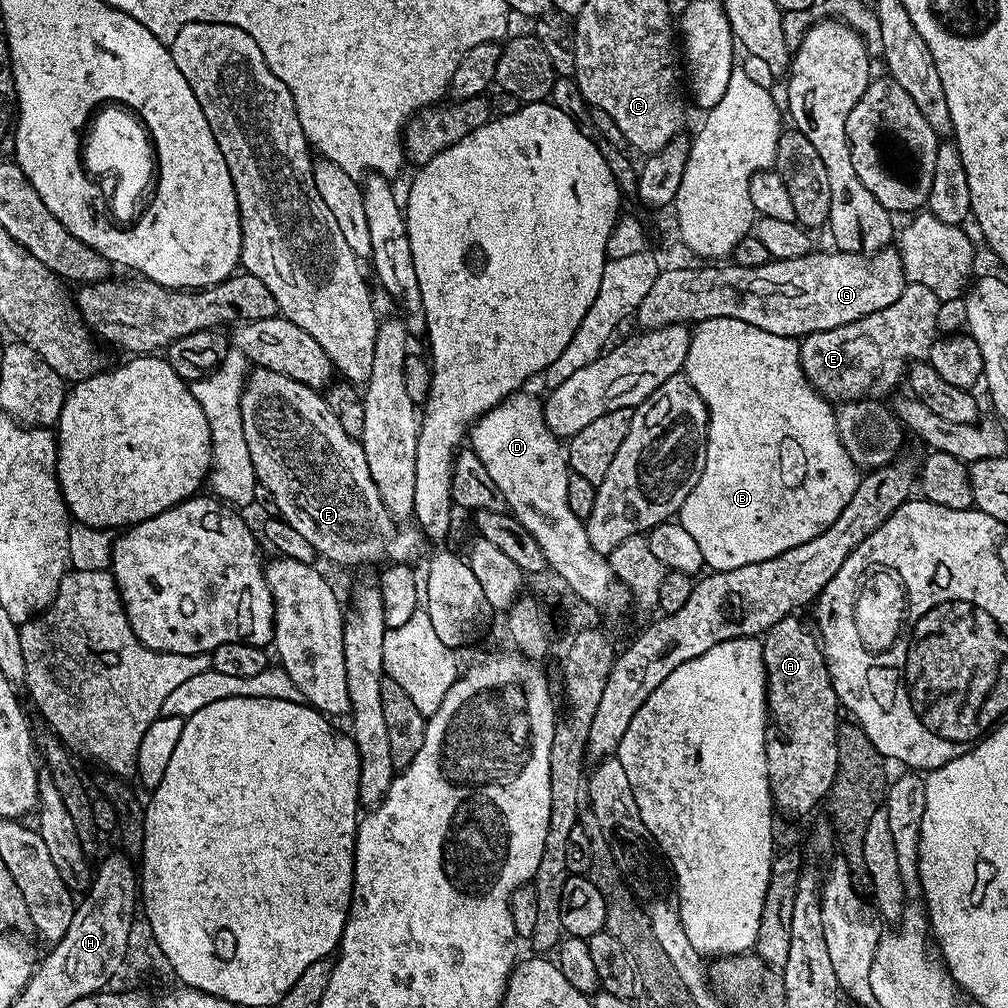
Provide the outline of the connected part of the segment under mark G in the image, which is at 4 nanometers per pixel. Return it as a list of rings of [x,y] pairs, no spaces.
[[[889,246],[883,248],[880,252],[871,254],[845,254],[839,250],[831,250],[832,252],[819,252],[813,250],[807,252],[802,258],[790,258],[789,260],[773,260],[769,259],[768,263],[758,266],[757,268],[744,268],[735,262],[724,262],[721,268],[668,268],[665,267],[658,274],[654,281],[654,286],[646,293],[646,298],[637,306],[634,313],[634,320],[641,325],[641,329],[661,328],[662,326],[670,326],[671,324],[687,324],[691,322],[699,322],[701,320],[713,320],[714,318],[738,318],[738,322],[746,322],[750,326],[758,326],[758,330],[766,330],[770,334],[778,334],[779,336],[790,336],[793,338],[803,338],[809,336],[812,332],[821,332],[822,330],[834,330],[834,326],[846,326],[850,322],[854,322],[858,318],[866,318],[866,314],[874,314],[878,310],[886,310],[886,306],[898,302],[898,298],[902,294],[905,286],[904,267],[902,266],[902,258],[899,251],[895,247]]]

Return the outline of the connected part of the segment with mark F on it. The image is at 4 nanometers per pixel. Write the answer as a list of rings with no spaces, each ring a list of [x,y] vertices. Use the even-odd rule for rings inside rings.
[[[253,367],[244,382],[240,409],[242,434],[246,434],[246,446],[250,446],[258,483],[274,494],[280,516],[302,534],[317,554],[336,564],[411,561],[415,538],[396,529],[397,521],[386,510],[378,486],[374,486],[374,478],[370,478],[364,447],[342,430],[342,422],[334,418],[330,406],[317,389],[294,382],[294,378],[286,378],[286,374]]]

